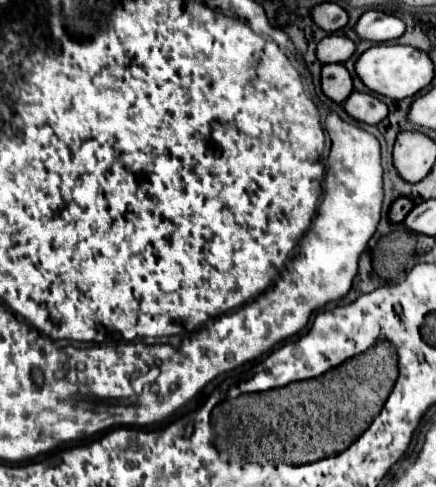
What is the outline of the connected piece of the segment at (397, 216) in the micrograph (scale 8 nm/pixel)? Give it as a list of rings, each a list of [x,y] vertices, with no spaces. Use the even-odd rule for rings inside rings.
[[[400,197],[400,199],[396,199],[396,201],[392,203],[390,213],[388,213],[388,219],[390,219],[392,223],[402,223],[404,217],[410,213],[412,207],[414,207],[414,203],[412,203],[408,197]]]

